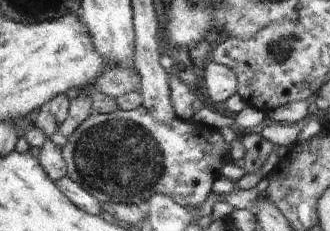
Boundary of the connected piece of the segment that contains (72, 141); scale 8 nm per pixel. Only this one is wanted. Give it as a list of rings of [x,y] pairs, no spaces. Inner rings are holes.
[[[143,105],[134,110],[93,114],[68,137],[62,151],[68,165],[68,176],[91,192],[102,204],[147,202],[154,193],[163,193],[184,208],[191,209],[205,203],[213,194],[213,183],[222,176],[221,165],[230,159],[231,145],[217,128],[192,120],[183,121],[178,117],[169,123],[159,123]]]

